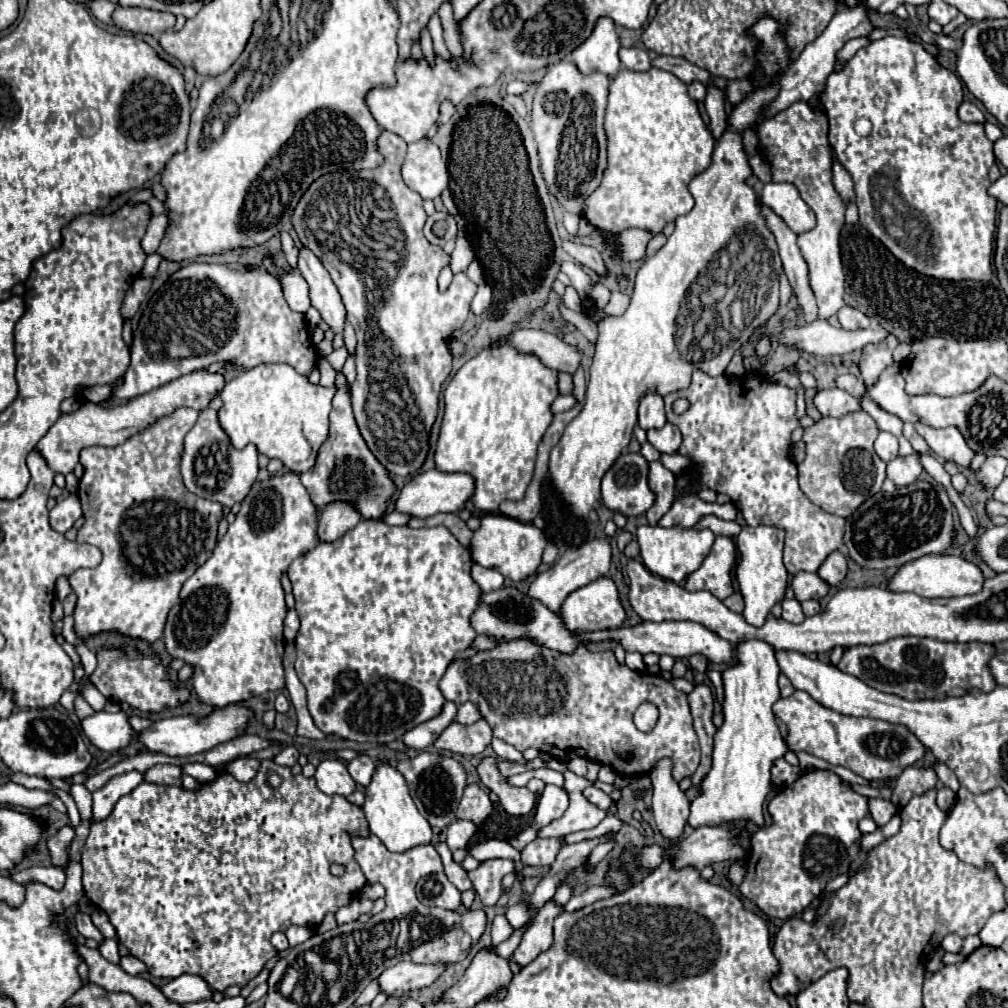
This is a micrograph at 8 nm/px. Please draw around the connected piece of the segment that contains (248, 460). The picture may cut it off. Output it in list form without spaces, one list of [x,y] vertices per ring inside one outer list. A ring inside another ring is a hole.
[[[205,408],[199,412],[199,420],[193,426],[193,430],[185,436],[183,456],[181,456],[181,476],[187,490],[193,492],[195,496],[209,498],[213,502],[219,502],[221,506],[231,508],[233,504],[241,502],[251,490],[251,484],[255,482],[259,472],[258,456],[255,444],[237,450],[231,444],[225,430],[221,428],[217,410]]]

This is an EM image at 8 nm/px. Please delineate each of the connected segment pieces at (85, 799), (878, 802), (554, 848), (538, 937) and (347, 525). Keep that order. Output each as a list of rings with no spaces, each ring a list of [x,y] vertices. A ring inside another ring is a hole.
[[[73,784],[71,786],[71,796],[73,796],[73,800],[79,806],[81,818],[89,820],[91,818],[91,792],[83,784]]]
[[[873,798],[871,800],[871,818],[875,820],[875,824],[879,828],[883,828],[895,812],[897,812],[897,806],[891,804],[891,800],[883,800],[883,798]]]
[[[535,838],[521,850],[521,864],[523,866],[551,866],[557,858],[561,848],[561,838]]]
[[[547,902],[539,910],[535,922],[527,928],[519,948],[513,954],[513,958],[519,966],[527,966],[531,960],[535,960],[535,956],[539,956],[541,952],[545,952],[551,946],[551,942],[553,942],[553,920],[559,912],[563,912],[563,906],[555,906],[553,902]]]
[[[347,502],[329,504],[319,516],[317,536],[321,542],[335,542],[343,538],[345,532],[353,530],[359,522],[361,522],[361,516],[355,512],[351,504]]]

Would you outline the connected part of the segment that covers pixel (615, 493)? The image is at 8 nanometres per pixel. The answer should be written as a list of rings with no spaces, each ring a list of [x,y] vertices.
[[[625,452],[603,476],[603,504],[609,510],[621,512],[625,516],[639,516],[647,512],[655,502],[655,494],[649,488],[647,474],[647,460],[641,454]]]

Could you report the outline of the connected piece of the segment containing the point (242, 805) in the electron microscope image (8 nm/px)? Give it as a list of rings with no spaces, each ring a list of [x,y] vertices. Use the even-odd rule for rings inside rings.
[[[263,760],[259,774],[251,782],[239,782],[227,772],[219,772],[217,778],[211,780],[209,784],[203,784],[201,790],[185,790],[185,788],[177,788],[177,786],[159,786],[159,784],[143,782],[133,792],[119,798],[119,802],[115,804],[109,818],[105,818],[103,822],[91,824],[91,832],[85,840],[83,854],[81,854],[83,892],[95,908],[101,908],[109,916],[109,922],[117,930],[117,938],[129,948],[129,952],[135,958],[139,958],[147,964],[151,976],[177,978],[181,974],[199,974],[211,984],[213,990],[225,990],[233,984],[245,986],[249,980],[253,980],[261,972],[265,962],[275,956],[277,950],[269,942],[273,932],[285,932],[293,924],[319,926],[327,912],[337,912],[337,908],[349,904],[349,900],[367,882],[365,878],[361,878],[361,868],[353,858],[353,848],[351,848],[353,834],[361,834],[361,836],[369,834],[365,814],[359,806],[349,804],[345,800],[345,796],[323,794],[315,786],[313,778],[303,778],[301,774],[291,776],[291,770],[287,766],[279,766],[273,760]],[[271,772],[281,774],[281,778],[283,778],[281,786],[277,786],[277,788],[269,786],[267,776]],[[331,862],[345,864],[345,874],[343,876],[329,874]]]

